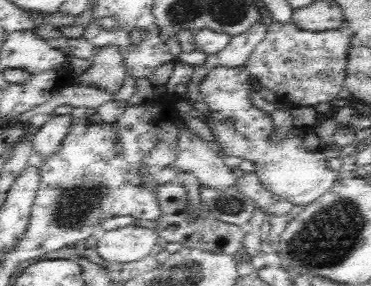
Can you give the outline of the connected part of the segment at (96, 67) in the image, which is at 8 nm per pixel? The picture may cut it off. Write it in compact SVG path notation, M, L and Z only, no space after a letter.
M107 46L94 54L95 62L88 72L75 76L72 85L99 88L114 96L125 84L126 71L117 46Z

